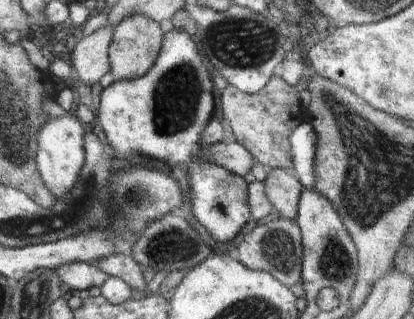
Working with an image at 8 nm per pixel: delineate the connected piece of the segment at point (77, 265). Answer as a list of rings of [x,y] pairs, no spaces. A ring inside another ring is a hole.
[[[72,262],[72,264],[58,266],[56,272],[64,287],[76,291],[100,287],[109,276],[104,274],[96,263],[87,264],[86,262]]]

